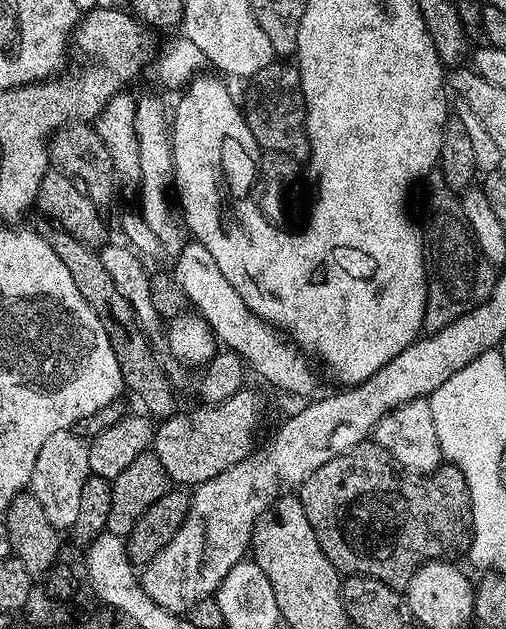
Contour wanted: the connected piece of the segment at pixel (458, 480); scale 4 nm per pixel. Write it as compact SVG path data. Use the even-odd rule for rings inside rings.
M374 440L359 442L357 446L350 448L350 452L342 452L342 456L326 460L326 464L322 464L322 468L315 470L303 486L299 487L298 497L306 512L306 520L310 520L310 528L314 528L314 536L318 536L318 544L322 544L322 552L326 552L330 564L334 564L334 568L344 576L365 574L368 578L377 578L389 583L395 590L404 592L407 591L414 572L418 572L418 568L425 562L452 560L457 557L455 554L467 555L468 549L472 547L472 501L466 476L462 476L456 466L447 464L440 465L435 474L414 474L411 470L403 470L390 456L390 452L386 452L386 448L382 448Z

